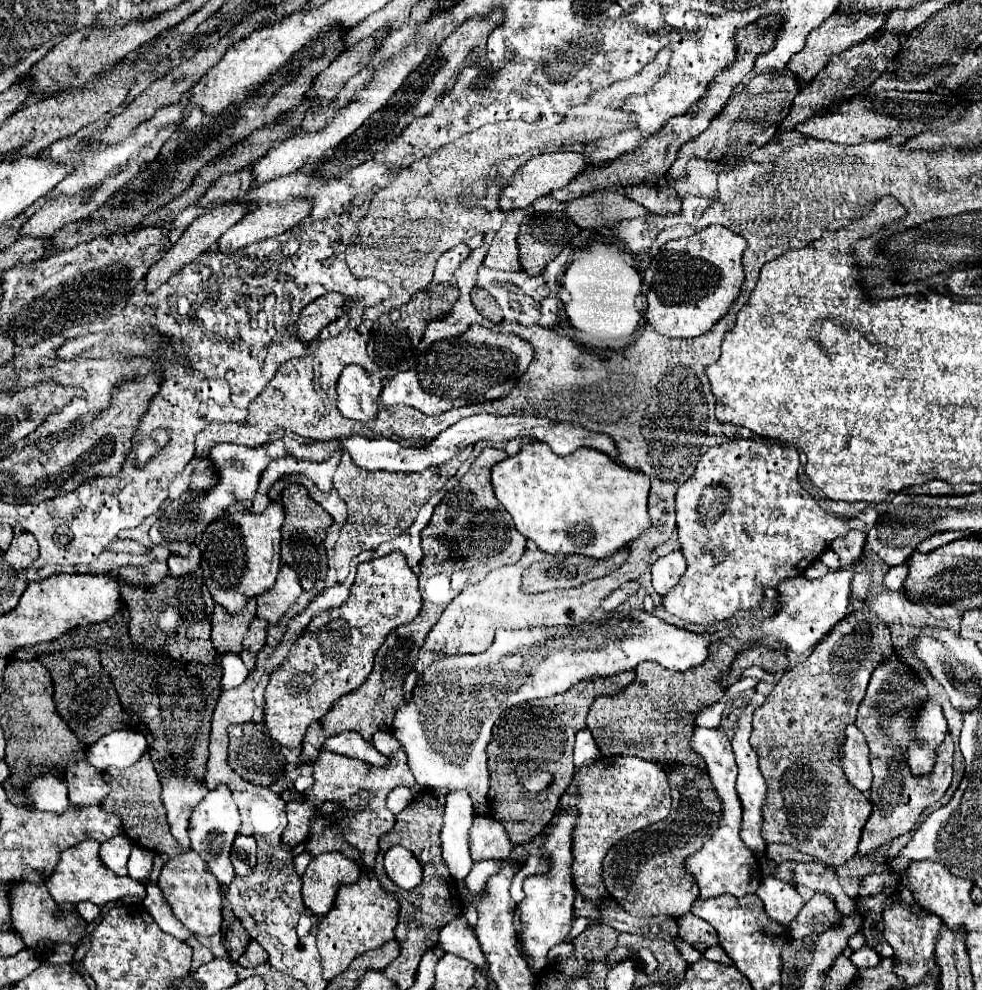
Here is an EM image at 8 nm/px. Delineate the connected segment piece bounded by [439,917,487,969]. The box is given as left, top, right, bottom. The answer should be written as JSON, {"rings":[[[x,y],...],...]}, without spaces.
{"rings":[[[457,917],[451,923],[447,923],[439,933],[439,943],[445,953],[455,953],[459,957],[465,957],[467,961],[475,963],[479,969],[487,969],[483,951],[477,943],[475,931],[465,923],[465,917]]]}

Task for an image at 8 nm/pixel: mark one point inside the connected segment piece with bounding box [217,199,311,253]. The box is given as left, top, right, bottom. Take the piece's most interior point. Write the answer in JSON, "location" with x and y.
{"location":[267,221]}

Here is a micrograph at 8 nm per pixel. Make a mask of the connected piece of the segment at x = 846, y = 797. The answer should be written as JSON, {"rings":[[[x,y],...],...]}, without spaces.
{"rings":[[[865,601],[867,611],[849,613],[849,617],[837,623],[807,659],[793,669],[787,669],[773,693],[767,695],[765,703],[753,713],[751,747],[759,755],[759,769],[769,787],[761,829],[765,845],[787,843],[793,849],[815,855],[831,865],[843,865],[857,853],[861,831],[873,811],[869,799],[845,779],[839,751],[845,743],[845,727],[855,723],[873,669],[891,653],[889,625],[881,621],[869,605],[871,601]]]}

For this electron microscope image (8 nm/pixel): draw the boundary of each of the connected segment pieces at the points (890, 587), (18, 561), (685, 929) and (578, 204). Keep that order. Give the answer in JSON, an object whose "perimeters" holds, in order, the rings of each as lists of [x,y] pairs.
{"perimeters":[[[[905,565],[891,567],[891,569],[887,571],[885,579],[883,579],[883,587],[885,587],[887,591],[897,591],[897,589],[901,589],[901,583],[903,583],[905,575],[907,575],[907,567],[905,567]]],[[[23,533],[19,537],[13,539],[11,547],[3,553],[5,561],[15,569],[27,569],[29,565],[35,563],[35,559],[39,557],[39,545],[37,539],[31,533]]],[[[685,913],[683,917],[679,917],[677,927],[679,927],[679,937],[691,945],[695,945],[695,943],[715,945],[717,943],[717,935],[715,935],[713,927],[705,919],[701,919],[693,913]]],[[[593,193],[567,203],[567,215],[581,227],[597,231],[601,227],[613,229],[623,219],[645,217],[649,211],[639,203],[631,201],[625,193]]]]}

